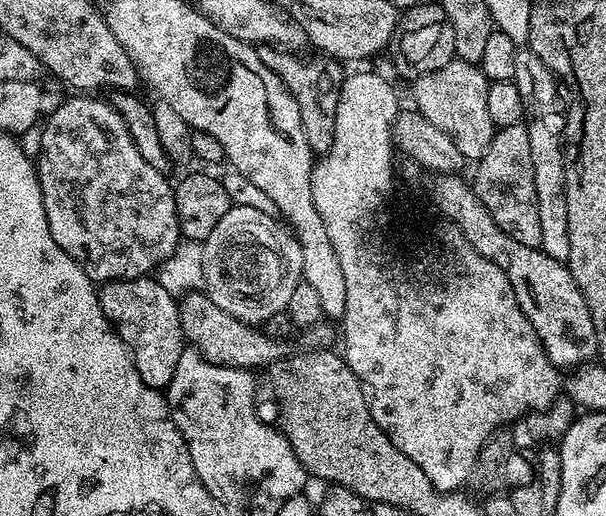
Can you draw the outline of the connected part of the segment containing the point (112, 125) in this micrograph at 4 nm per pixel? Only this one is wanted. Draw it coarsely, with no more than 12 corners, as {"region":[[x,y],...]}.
{"region":[[103,97],[42,120],[53,241],[92,283],[181,242],[175,189]]}

